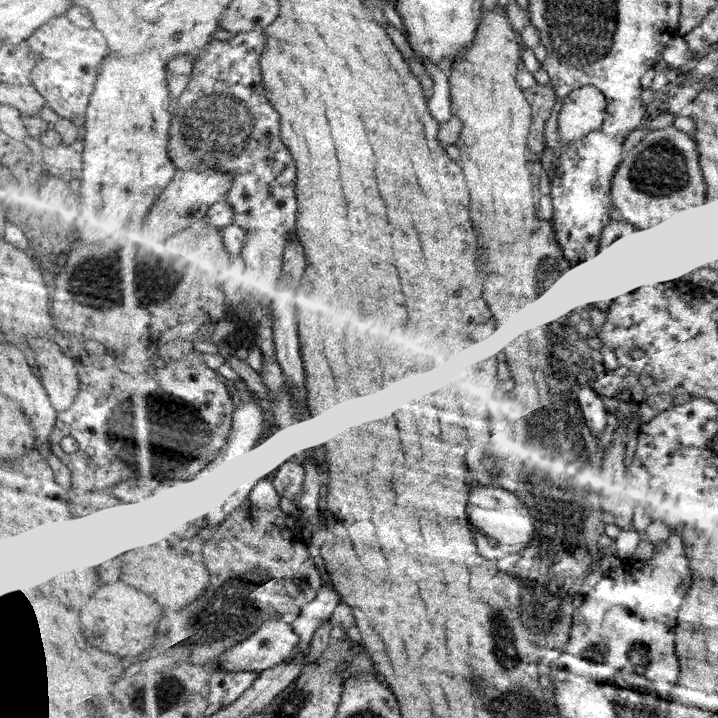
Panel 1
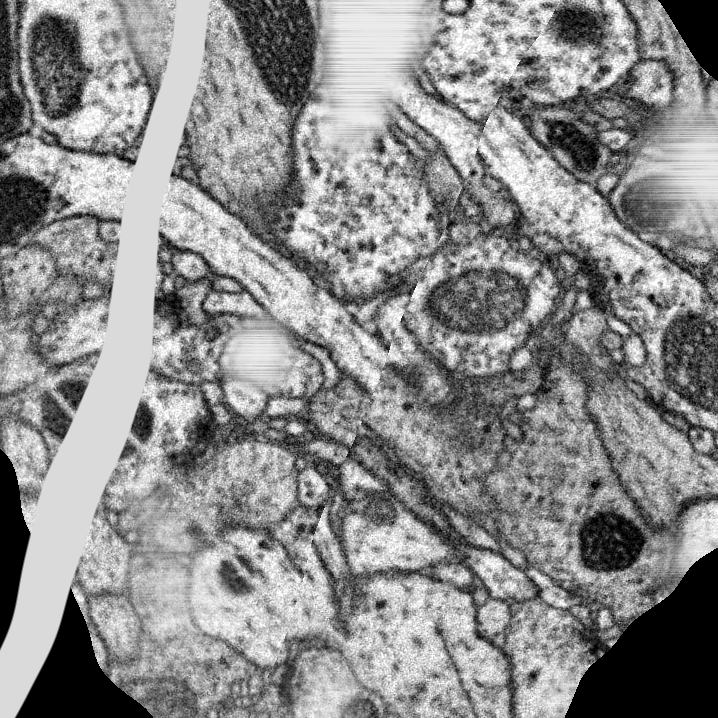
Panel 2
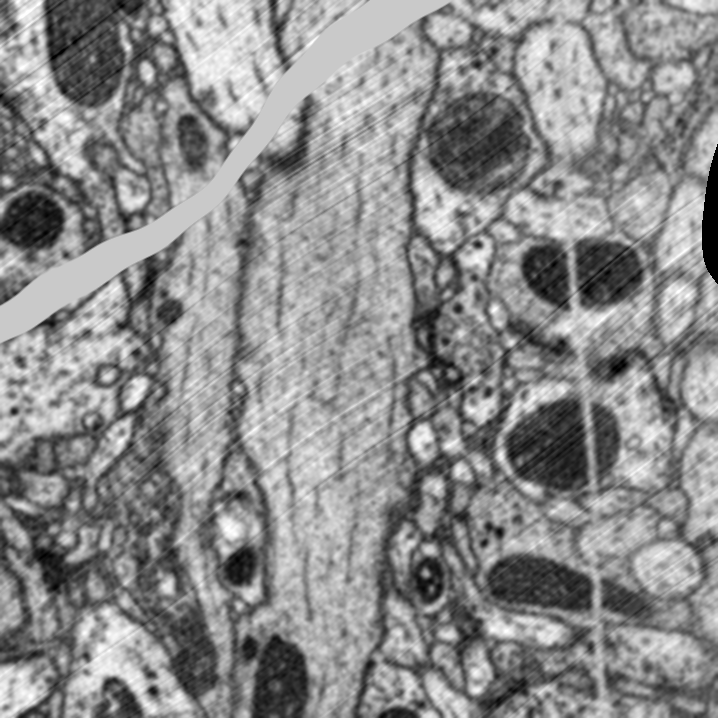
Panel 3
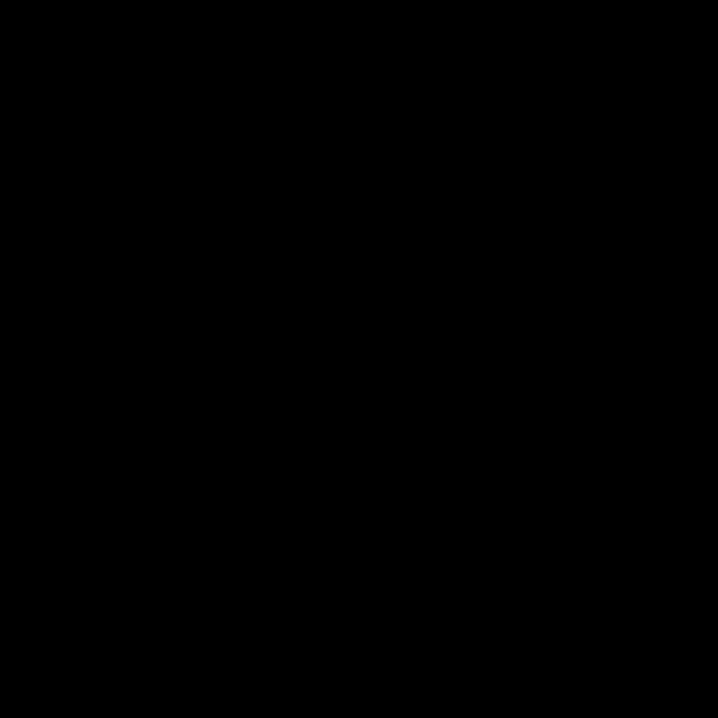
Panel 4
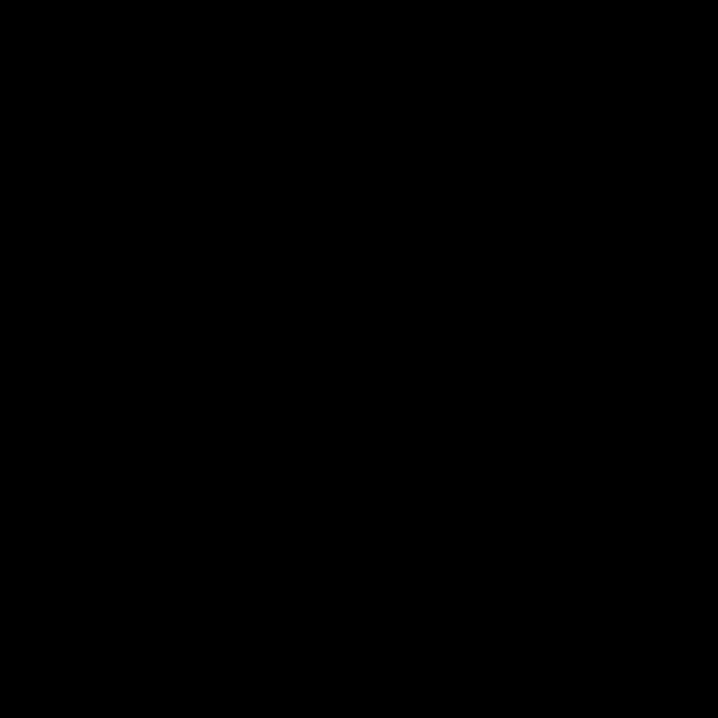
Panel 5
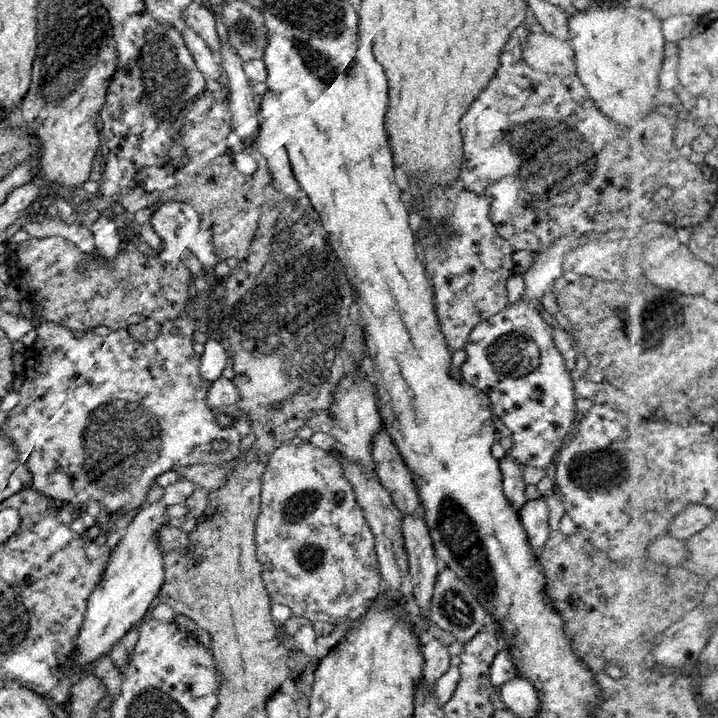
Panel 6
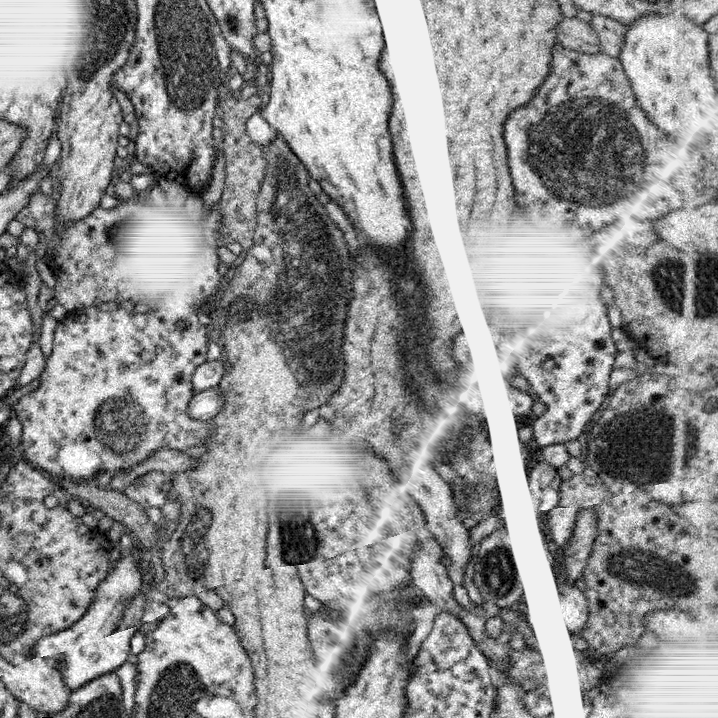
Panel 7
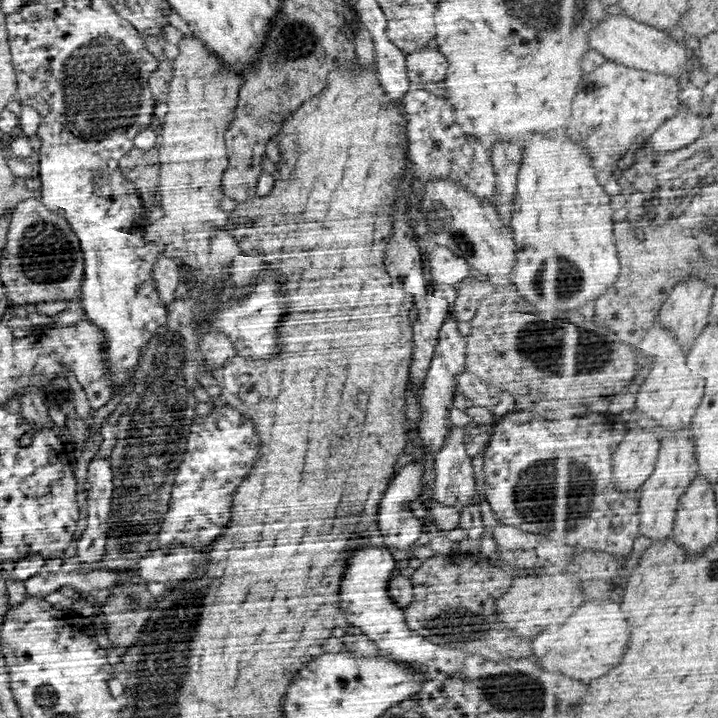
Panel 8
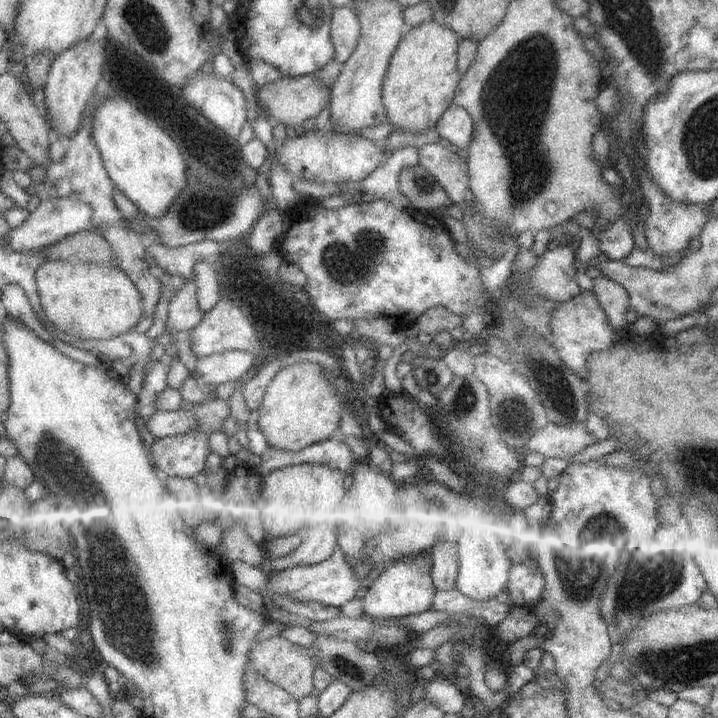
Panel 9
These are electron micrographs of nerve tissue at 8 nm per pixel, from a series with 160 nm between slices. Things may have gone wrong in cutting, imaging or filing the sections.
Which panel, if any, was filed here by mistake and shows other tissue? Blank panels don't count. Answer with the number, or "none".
9

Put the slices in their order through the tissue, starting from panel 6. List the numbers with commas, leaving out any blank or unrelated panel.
6, 7, 3, 1, 8, 2

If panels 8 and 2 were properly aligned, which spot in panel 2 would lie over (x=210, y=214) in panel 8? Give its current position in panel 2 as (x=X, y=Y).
(x=543, y=354)

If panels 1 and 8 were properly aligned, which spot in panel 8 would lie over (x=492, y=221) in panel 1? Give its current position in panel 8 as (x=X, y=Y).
(x=224, y=282)

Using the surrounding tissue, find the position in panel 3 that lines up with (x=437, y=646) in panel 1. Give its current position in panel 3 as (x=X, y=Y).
(x=310, y=670)

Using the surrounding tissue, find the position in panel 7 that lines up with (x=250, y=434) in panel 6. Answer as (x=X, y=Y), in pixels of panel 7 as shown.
(x=248, y=430)

